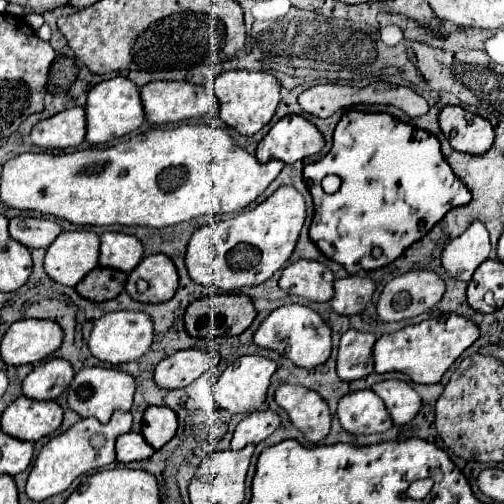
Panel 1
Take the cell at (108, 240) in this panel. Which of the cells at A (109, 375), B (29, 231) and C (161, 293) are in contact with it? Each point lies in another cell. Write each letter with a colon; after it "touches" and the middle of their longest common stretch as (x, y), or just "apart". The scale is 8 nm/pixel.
A: apart
B: apart
C: touches (137, 265)

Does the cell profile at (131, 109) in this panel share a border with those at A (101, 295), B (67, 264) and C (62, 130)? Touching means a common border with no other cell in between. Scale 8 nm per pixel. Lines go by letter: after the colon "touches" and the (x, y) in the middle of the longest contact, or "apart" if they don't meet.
A: apart
B: apart
C: touches (85, 122)

